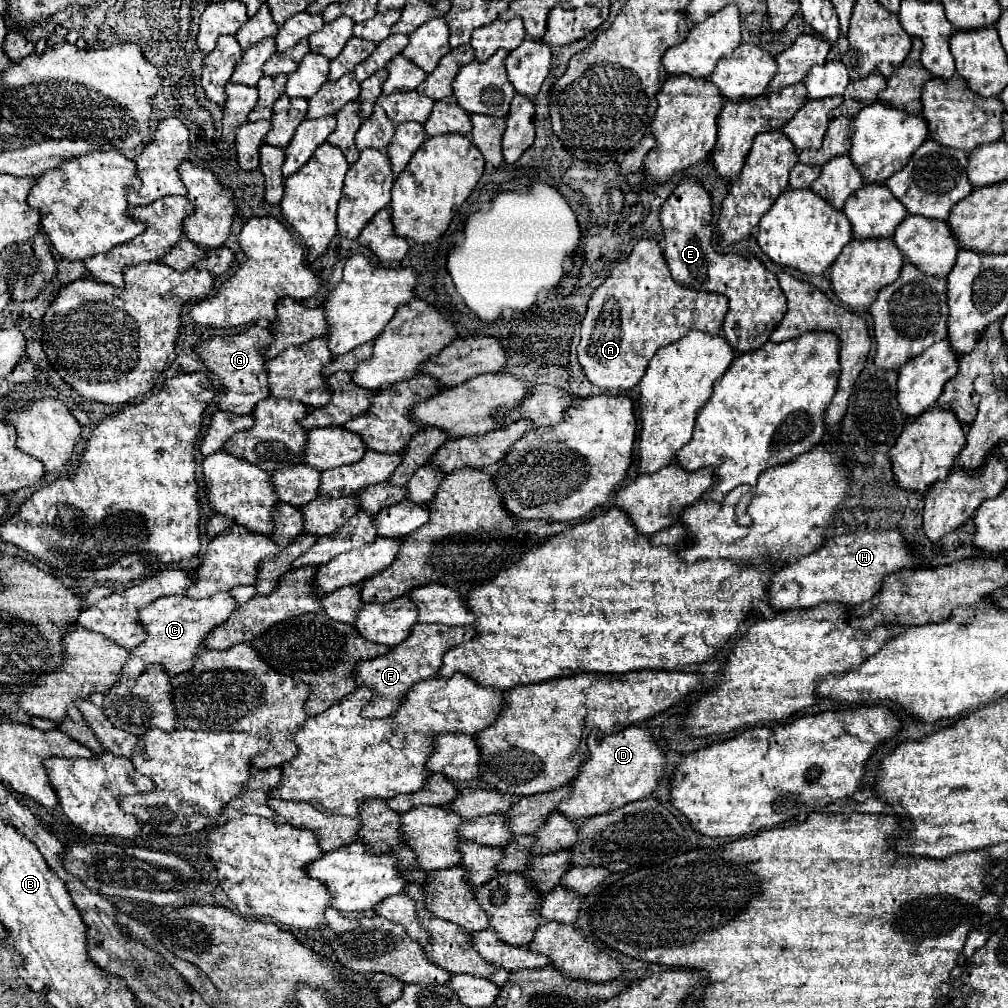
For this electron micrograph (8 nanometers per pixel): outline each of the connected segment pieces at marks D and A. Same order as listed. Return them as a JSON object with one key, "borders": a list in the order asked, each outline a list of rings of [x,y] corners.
{"borders":[[[[629,726],[621,732],[603,736],[599,744],[597,744],[597,730],[593,730],[587,736],[587,750],[589,756],[587,760],[583,760],[579,774],[573,778],[569,796],[565,796],[563,802],[559,802],[557,806],[557,812],[561,812],[565,818],[587,820],[591,816],[605,814],[629,802],[651,796],[659,786],[665,756],[645,728]]],[[[640,240],[633,248],[633,252],[619,262],[611,274],[605,278],[605,282],[595,288],[589,304],[587,314],[581,324],[581,342],[577,346],[579,364],[587,376],[587,380],[597,388],[609,388],[609,390],[631,390],[635,388],[645,370],[649,360],[655,356],[655,352],[671,342],[677,342],[683,338],[689,330],[701,330],[707,334],[721,334],[723,318],[729,304],[725,296],[693,290],[679,286],[667,268],[663,250],[655,240]]]]}

